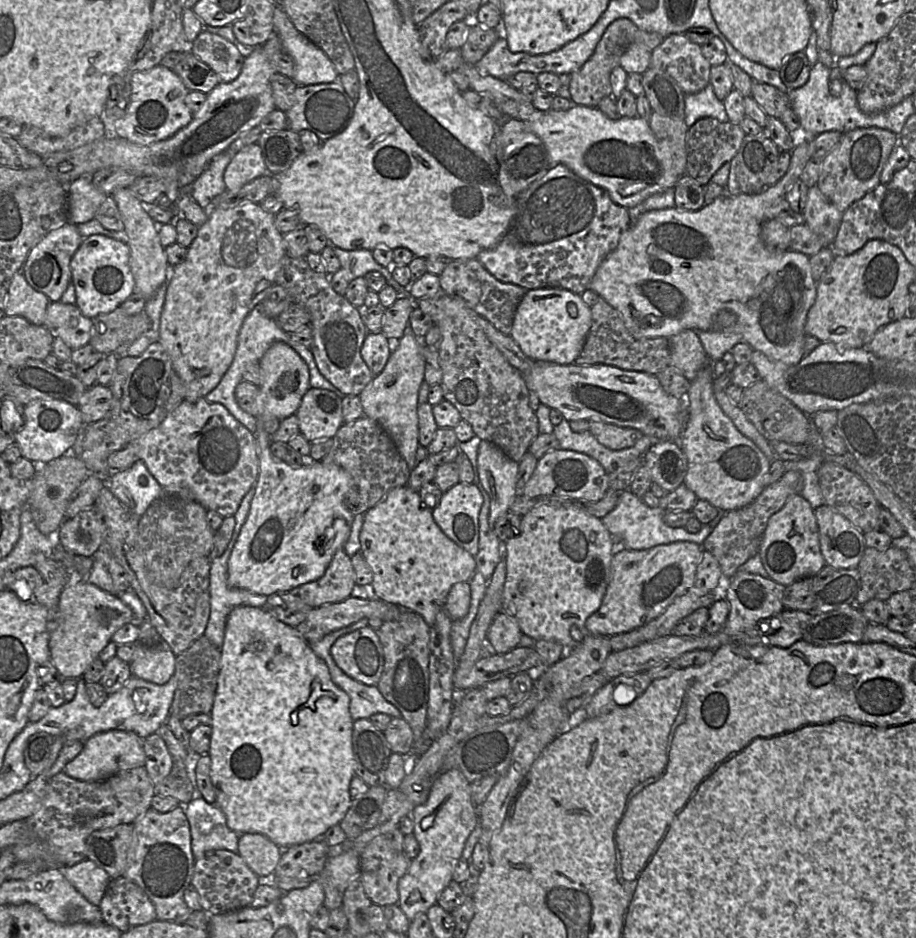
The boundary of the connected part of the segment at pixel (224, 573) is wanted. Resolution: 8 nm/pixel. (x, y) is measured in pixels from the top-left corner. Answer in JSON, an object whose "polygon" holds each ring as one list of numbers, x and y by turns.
{"polygon":[[254,484,246,495,243,497,240,506,235,513,235,527,233,530,233,534,231,540,225,550,225,552,220,556,210,561,210,616,207,624,207,628,205,631,205,636,209,639,211,643,213,643,216,647,222,648,225,637,226,623,227,618,230,612,237,606,253,606,253,607,263,607,267,601,268,596,263,594,256,594,250,592,246,589,233,588,228,586,228,561,233,550,233,547,239,537,241,529,248,517,251,507,251,501,255,494,256,484]]}

